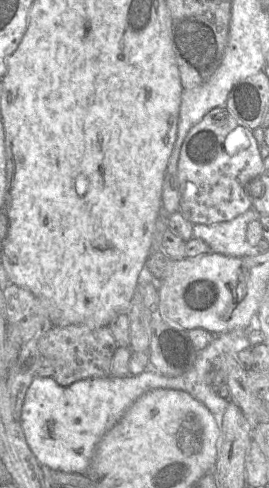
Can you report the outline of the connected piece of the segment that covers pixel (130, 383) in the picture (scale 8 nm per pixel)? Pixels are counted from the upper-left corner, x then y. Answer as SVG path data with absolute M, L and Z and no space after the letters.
M233 331L215 335L210 344L197 353L195 364L181 376L165 376L154 369L125 377L108 376L79 380L69 386L59 385L52 377L35 377L30 384L21 408L20 422L26 442L43 465L52 470L87 472L96 447L103 436L121 419L125 411L140 396L152 389L182 390L202 403L214 415L219 426L228 401L219 396L210 384L213 360L222 353L239 353L252 349L247 331Z

